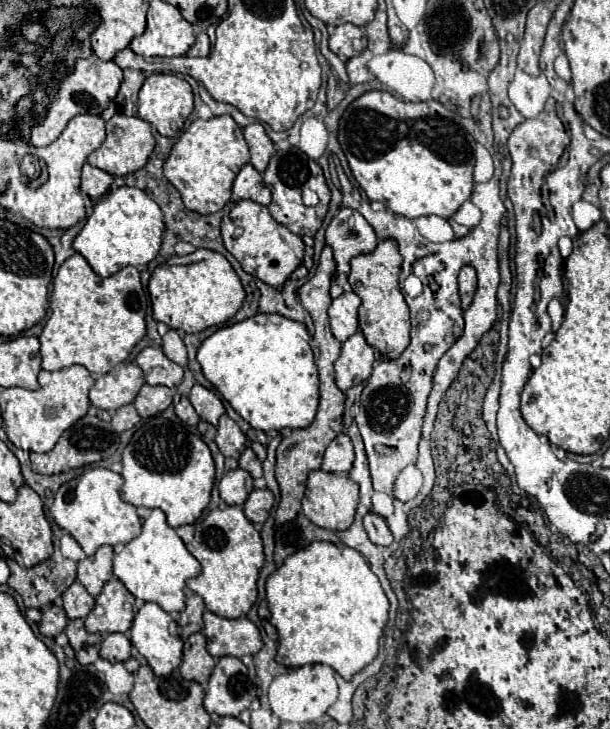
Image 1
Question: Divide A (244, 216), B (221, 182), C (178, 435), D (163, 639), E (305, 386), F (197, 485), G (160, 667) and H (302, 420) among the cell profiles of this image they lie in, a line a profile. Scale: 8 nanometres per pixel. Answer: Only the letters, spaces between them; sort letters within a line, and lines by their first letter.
A
B
C F
D G
E H

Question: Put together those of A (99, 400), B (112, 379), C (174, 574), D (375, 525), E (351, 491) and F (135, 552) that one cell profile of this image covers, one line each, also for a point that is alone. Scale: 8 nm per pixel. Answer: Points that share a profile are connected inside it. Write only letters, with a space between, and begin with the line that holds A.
A B
C F
D
E

